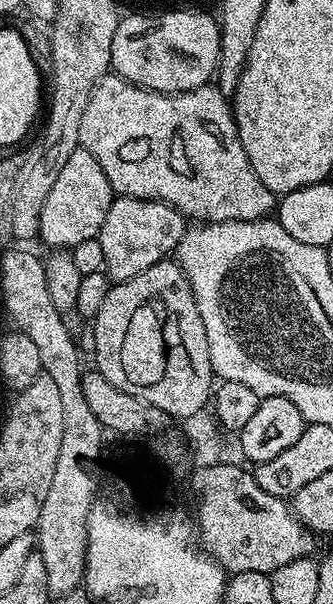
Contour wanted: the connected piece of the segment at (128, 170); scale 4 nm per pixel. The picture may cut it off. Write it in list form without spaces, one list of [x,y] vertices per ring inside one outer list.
[[[108,72],[93,88],[93,92],[89,96],[89,104],[85,104],[85,112],[81,116],[79,144],[82,149],[89,151],[95,157],[97,164],[101,164],[101,172],[105,172],[112,191],[116,195],[125,198],[149,198],[152,202],[164,202],[174,210],[181,211],[184,218],[188,220],[198,220],[203,224],[209,222],[236,222],[237,220],[252,222],[258,218],[268,217],[277,206],[276,195],[272,194],[269,188],[265,188],[265,184],[261,184],[261,180],[257,180],[257,176],[245,156],[245,148],[241,148],[239,128],[235,125],[235,115],[229,105],[228,97],[223,95],[218,85],[215,84],[198,86],[196,90],[181,92],[180,94],[162,94],[161,92],[153,92],[135,86],[132,82],[127,82],[119,77],[118,74]]]

